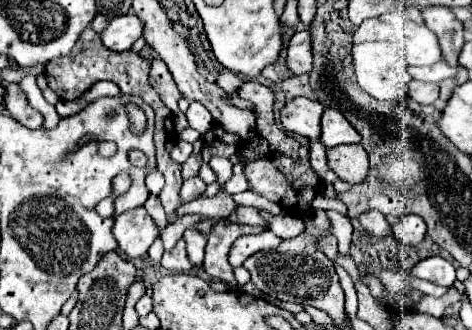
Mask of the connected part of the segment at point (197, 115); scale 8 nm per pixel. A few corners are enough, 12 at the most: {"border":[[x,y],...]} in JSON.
{"border":[[199,102],[185,112],[189,126],[199,134],[211,130],[211,112]]}

